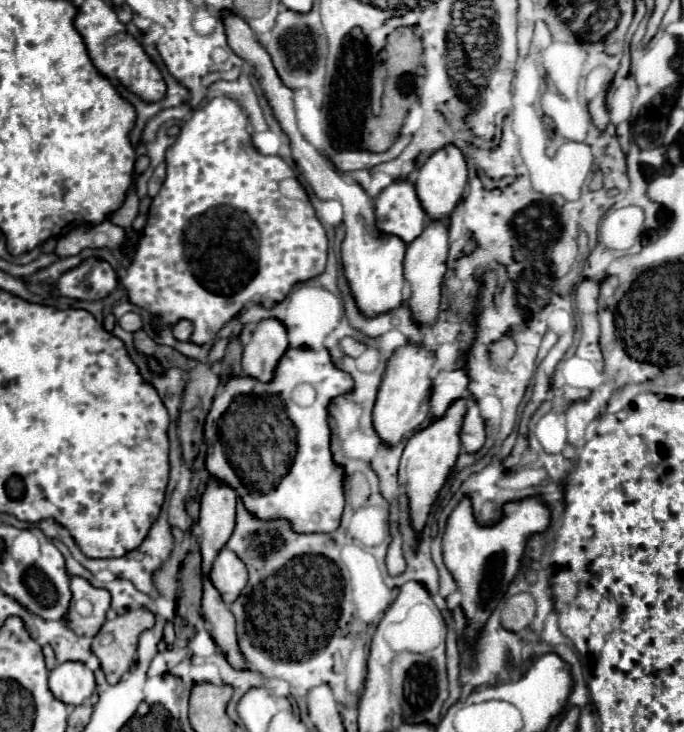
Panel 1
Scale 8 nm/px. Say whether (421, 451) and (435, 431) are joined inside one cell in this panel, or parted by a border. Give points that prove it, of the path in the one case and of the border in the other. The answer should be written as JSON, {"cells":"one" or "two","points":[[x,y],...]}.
{"cells":"one","points":[[423,438]]}

